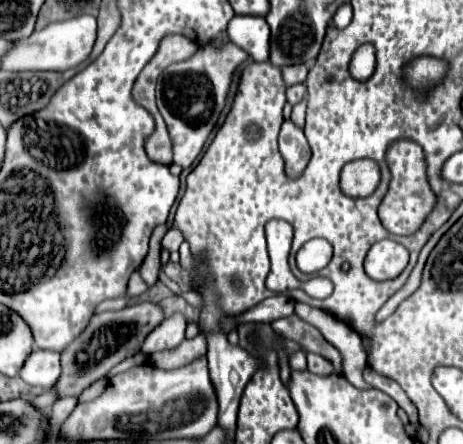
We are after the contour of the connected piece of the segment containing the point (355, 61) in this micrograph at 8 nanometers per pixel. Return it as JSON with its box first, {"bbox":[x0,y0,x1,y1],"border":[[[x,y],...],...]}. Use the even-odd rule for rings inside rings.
{"bbox":[350,45,376,81],"border":[[[362,45],[350,63],[350,73],[352,77],[356,77],[358,81],[366,81],[372,73],[374,73],[374,65],[376,65],[376,57],[374,57],[374,47],[372,45]]]}

